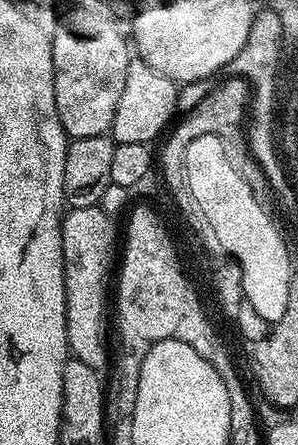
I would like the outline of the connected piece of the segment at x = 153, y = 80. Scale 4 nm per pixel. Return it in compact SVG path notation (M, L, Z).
M133 59L125 71L125 91L121 91L121 99L117 99L117 111L113 115L110 136L118 143L145 145L154 142L154 137L159 132L162 134L176 116L178 94L179 85L176 82L161 75L161 71L153 71L149 63Z

